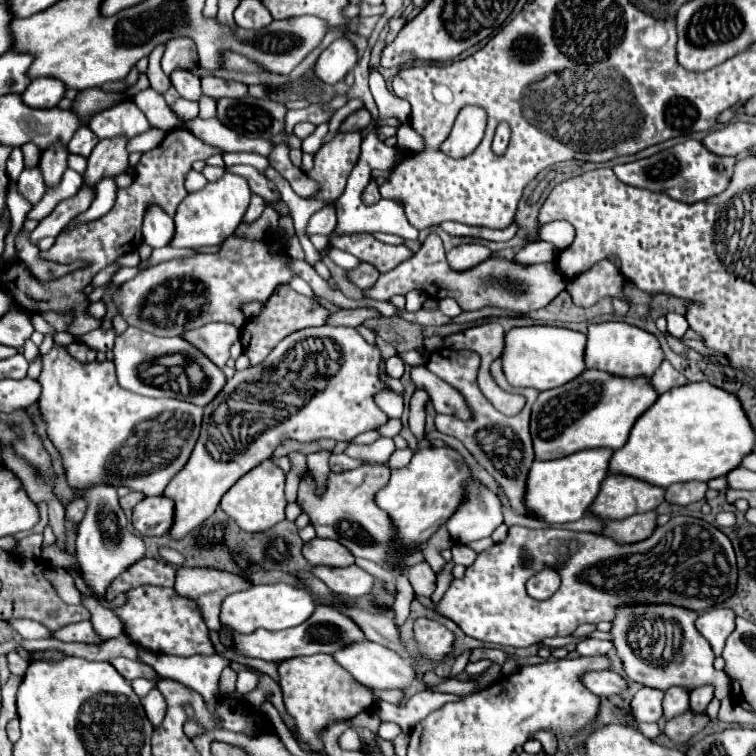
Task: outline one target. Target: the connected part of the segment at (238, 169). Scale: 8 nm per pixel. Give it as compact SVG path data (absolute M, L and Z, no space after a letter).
M230 166L230 168L226 168L226 170L230 170L232 174L240 174L242 178L246 178L248 184L250 184L250 190L252 190L254 194L262 196L264 200L274 202L274 200L280 198L276 186L274 186L268 178L264 178L256 168L252 168L252 166Z

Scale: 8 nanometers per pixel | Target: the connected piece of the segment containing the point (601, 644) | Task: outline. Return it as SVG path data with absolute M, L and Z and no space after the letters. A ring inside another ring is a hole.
M586 638L576 644L576 652L580 656L598 656L598 654L608 654L614 648L610 640L596 640L596 638Z

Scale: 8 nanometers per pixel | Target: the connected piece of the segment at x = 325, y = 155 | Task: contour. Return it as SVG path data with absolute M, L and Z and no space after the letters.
M338 132L314 156L314 168L308 178L320 184L316 200L334 201L344 192L346 180L360 158L360 132Z

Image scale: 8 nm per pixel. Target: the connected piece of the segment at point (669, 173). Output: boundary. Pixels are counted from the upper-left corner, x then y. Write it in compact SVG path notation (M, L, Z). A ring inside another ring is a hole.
M690 138L660 154L654 154L650 158L636 160L630 164L620 164L620 166L614 166L612 170L624 184L652 190L652 192L662 192L680 202L700 202L700 200L708 200L726 190L730 176L732 176L734 162L736 158L726 158L726 156L720 158L708 152L702 146L702 142Z

